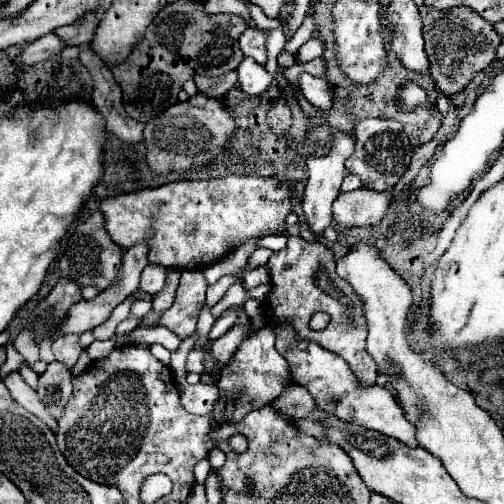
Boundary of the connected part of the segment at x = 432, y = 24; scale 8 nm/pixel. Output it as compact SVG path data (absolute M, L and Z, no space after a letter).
M420 6L420 16L424 24L424 40L426 54L430 58L432 78L438 84L438 90L444 94L460 92L476 72L484 70L488 64L496 60L494 48L500 44L500 34L496 34L494 26L484 18L478 18L474 10L466 10L466 6L454 10L434 10L434 6Z

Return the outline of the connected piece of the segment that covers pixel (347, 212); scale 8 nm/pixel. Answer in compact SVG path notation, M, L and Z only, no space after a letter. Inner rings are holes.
M354 190L344 192L334 200L334 220L342 228L372 226L380 222L394 202L394 192L376 192L376 190Z

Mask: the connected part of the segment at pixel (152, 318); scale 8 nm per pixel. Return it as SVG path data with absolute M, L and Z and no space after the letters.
M184 270L172 308L160 316L148 312L144 322L160 322L160 326L170 328L180 338L188 338L196 330L196 320L206 298L206 288L208 284L200 270Z

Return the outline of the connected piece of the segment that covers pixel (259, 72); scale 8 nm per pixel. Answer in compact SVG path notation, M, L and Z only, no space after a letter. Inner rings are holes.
M244 58L238 66L238 84L248 96L260 96L272 82L272 74L264 70L254 58Z

